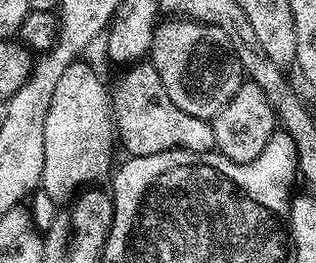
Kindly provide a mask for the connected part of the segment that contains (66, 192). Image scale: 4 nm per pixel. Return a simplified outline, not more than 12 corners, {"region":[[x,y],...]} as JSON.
{"region":[[67,66],[43,126],[55,205],[110,175],[110,85]]}

